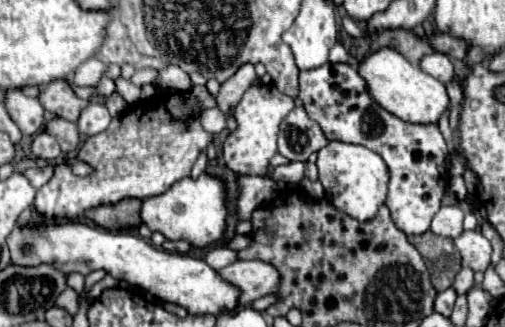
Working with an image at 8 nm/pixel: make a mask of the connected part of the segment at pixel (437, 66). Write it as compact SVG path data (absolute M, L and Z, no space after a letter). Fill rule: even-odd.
M434 51L434 53L430 53L430 55L424 55L424 57L420 59L420 69L422 69L424 73L436 77L436 79L442 81L442 83L446 83L446 81L450 81L450 79L454 77L454 67L452 67L448 55L438 53L438 51Z

